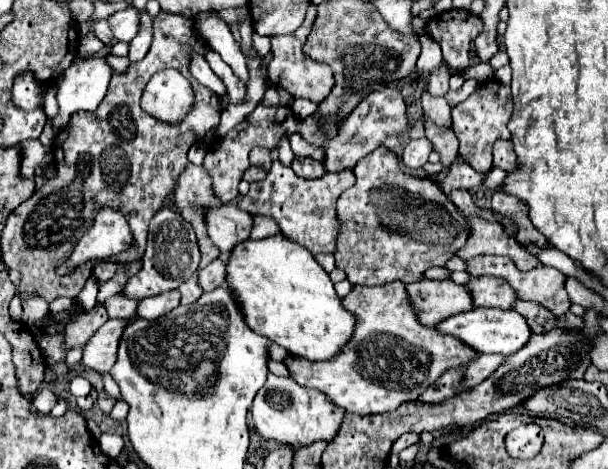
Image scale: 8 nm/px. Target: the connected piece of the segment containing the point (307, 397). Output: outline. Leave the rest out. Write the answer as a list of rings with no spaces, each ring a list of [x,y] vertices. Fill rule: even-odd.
[[[268,374],[264,388],[260,388],[254,398],[252,416],[262,438],[302,448],[320,440],[332,442],[340,430],[344,410],[330,402],[330,398],[320,390],[302,388],[292,378]]]

